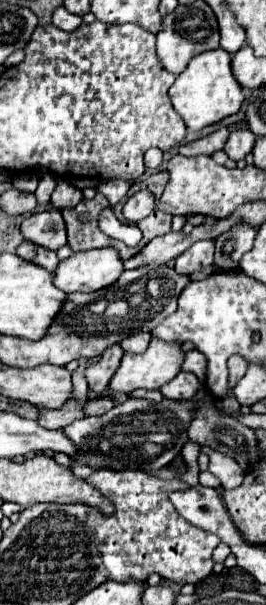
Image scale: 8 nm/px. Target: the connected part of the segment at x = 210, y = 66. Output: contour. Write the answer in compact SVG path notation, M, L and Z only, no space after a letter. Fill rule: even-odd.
M221 48L201 52L199 56L195 56L189 62L187 70L181 72L175 84L169 88L169 96L171 96L173 108L185 120L189 130L201 130L205 126L221 122L223 118L237 114L241 104L245 102L241 84L235 80L231 72L231 56Z

